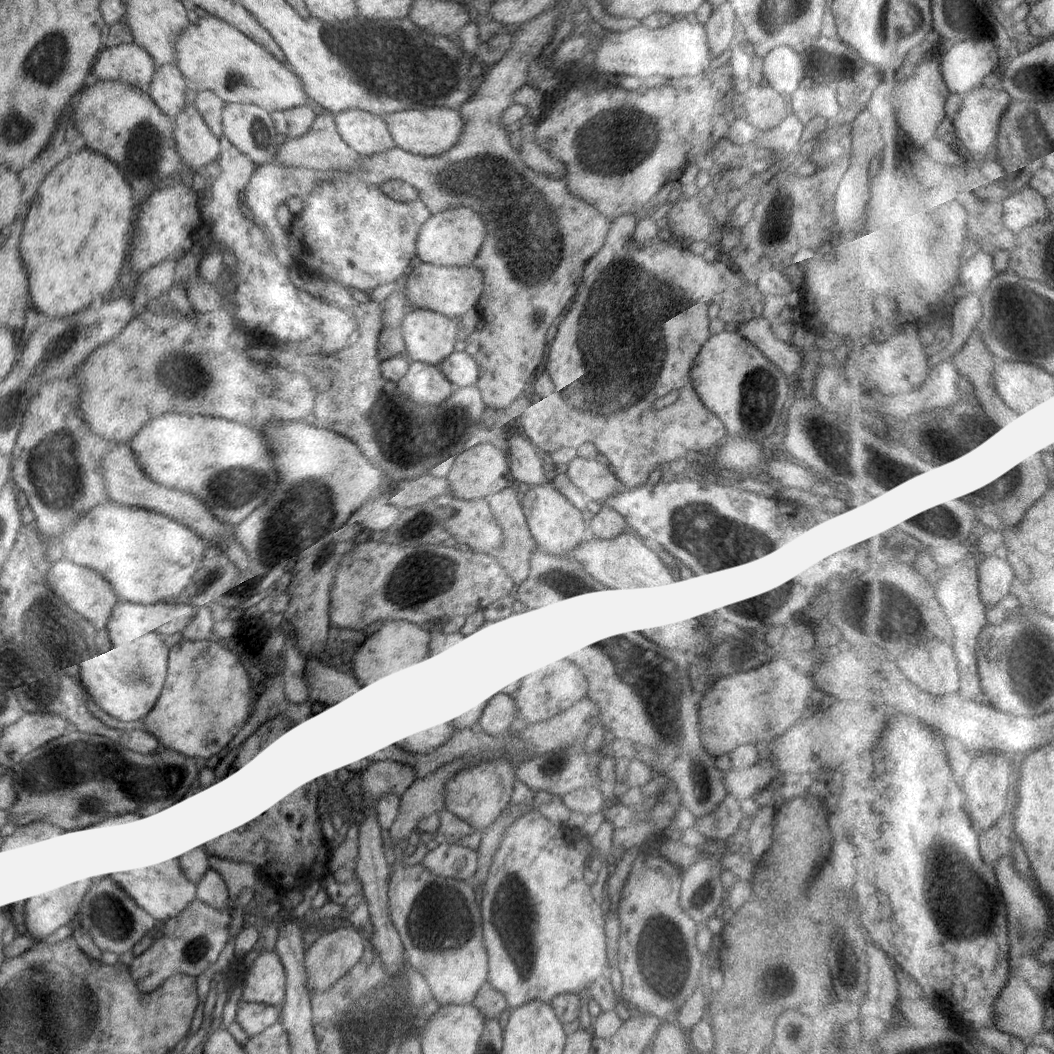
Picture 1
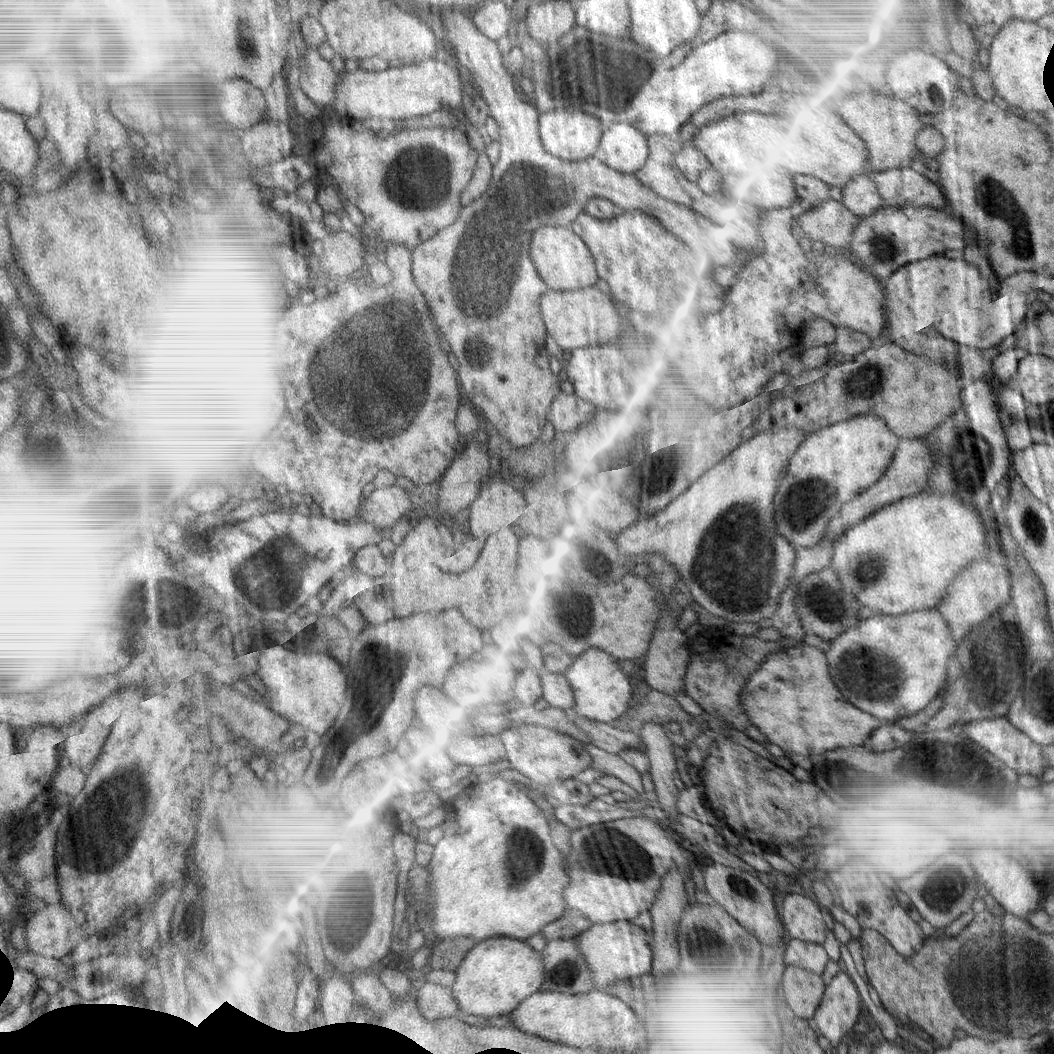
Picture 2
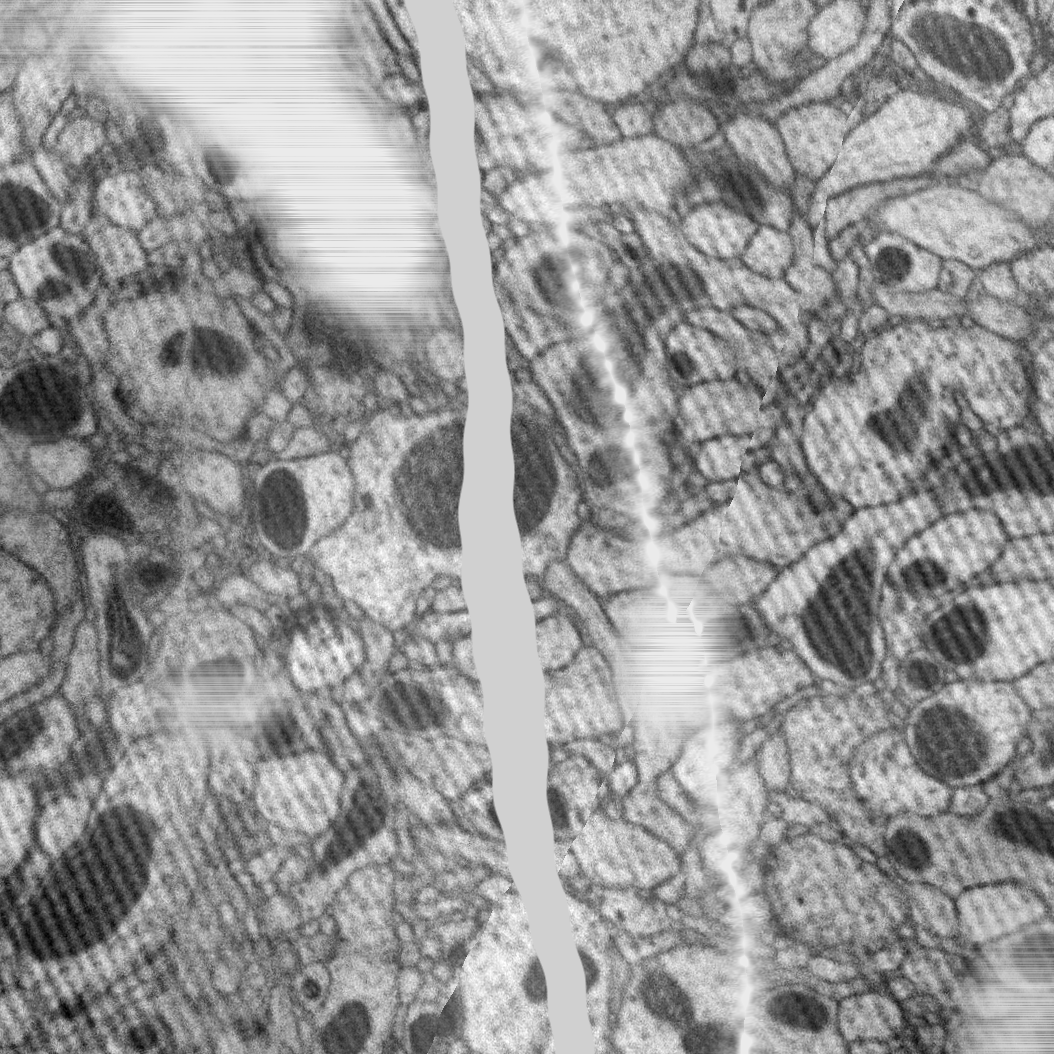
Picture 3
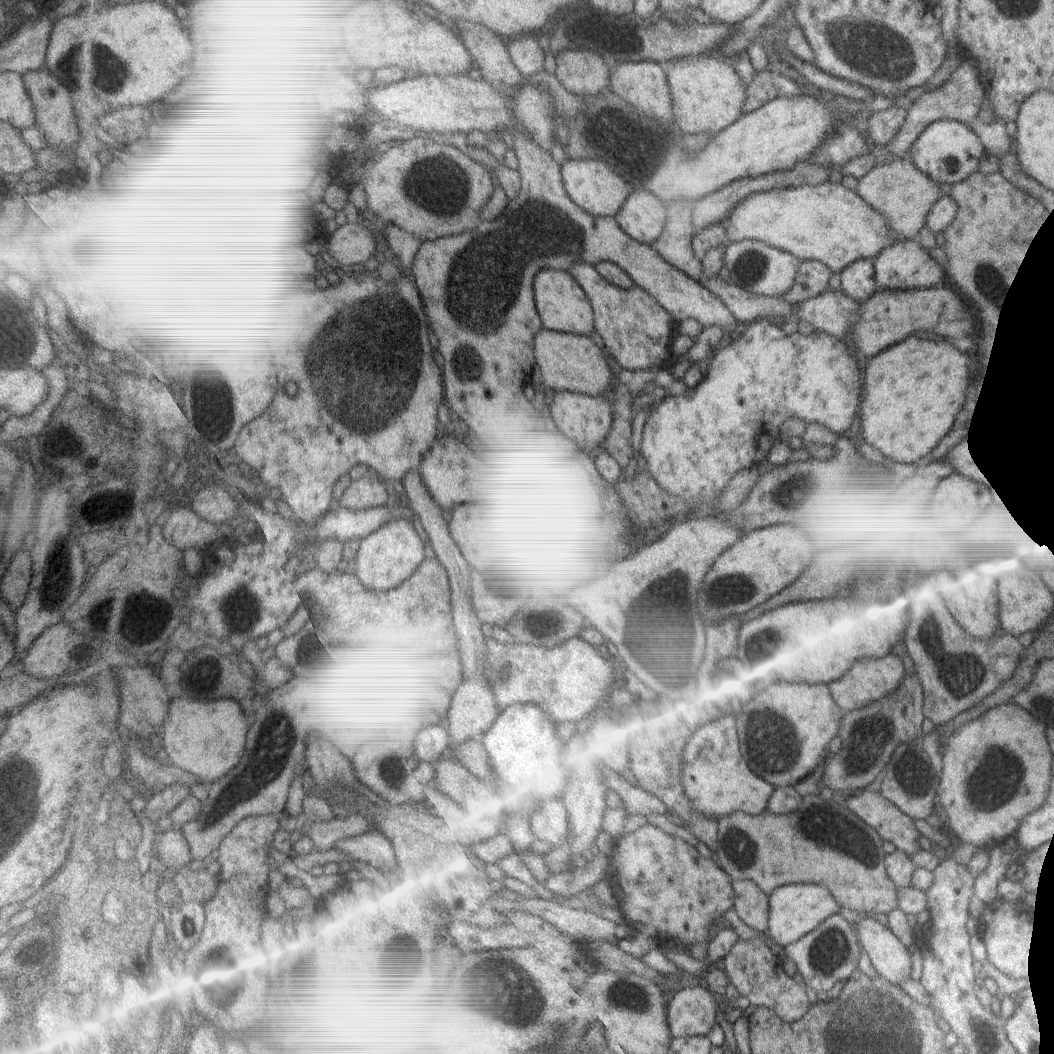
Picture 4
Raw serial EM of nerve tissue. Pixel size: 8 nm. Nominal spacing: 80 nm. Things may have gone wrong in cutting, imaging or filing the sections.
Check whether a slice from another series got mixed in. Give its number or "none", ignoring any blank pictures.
none

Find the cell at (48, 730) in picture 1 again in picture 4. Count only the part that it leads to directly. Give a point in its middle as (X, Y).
(893, 827)

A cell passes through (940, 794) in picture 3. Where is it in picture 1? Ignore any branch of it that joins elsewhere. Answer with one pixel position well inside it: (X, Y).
(204, 703)

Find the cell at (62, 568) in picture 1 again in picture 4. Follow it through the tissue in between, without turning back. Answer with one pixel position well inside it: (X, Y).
(869, 682)

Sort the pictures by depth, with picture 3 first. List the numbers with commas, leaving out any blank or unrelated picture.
3, 4, 2, 1

